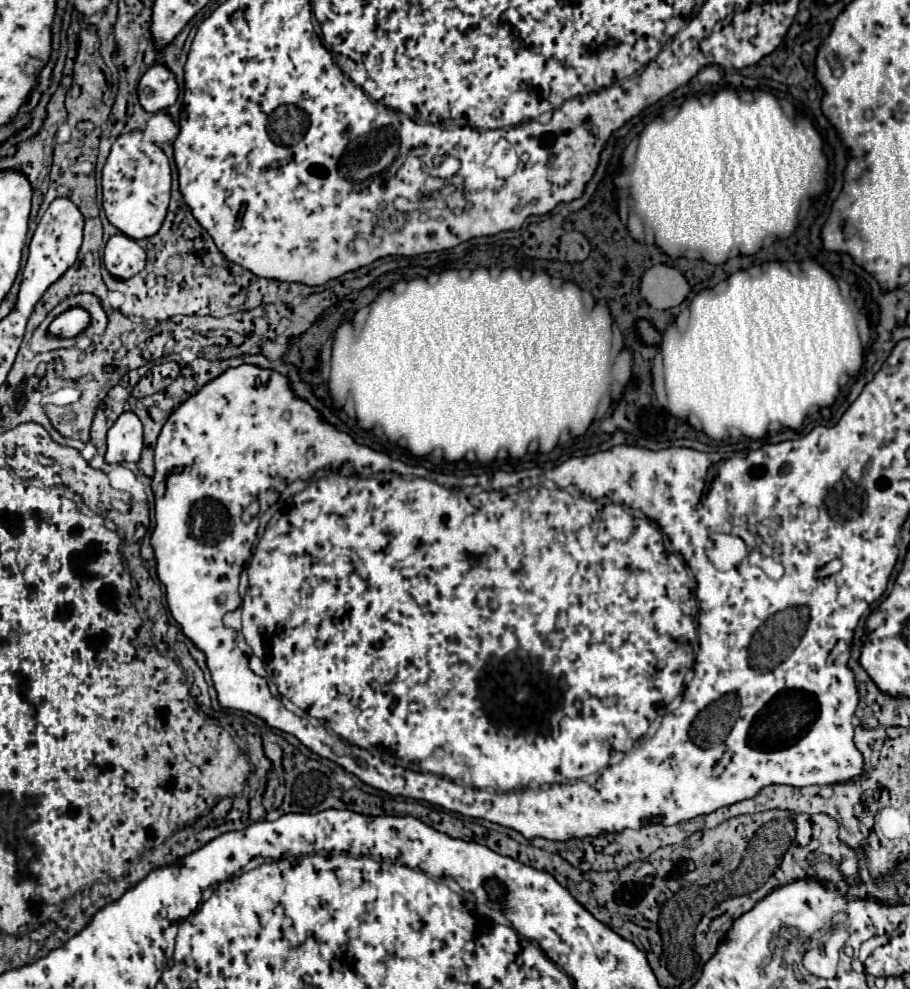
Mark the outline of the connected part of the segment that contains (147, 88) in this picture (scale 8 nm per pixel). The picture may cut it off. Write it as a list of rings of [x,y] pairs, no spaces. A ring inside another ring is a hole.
[[[154,65],[148,69],[140,81],[138,87],[140,105],[144,109],[164,109],[174,105],[178,97],[178,85],[174,81],[174,75],[164,65]]]

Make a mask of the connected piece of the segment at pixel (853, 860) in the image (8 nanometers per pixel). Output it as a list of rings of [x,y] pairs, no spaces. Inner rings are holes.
[[[842,857],[840,869],[848,883],[856,883],[860,879],[860,857]]]

